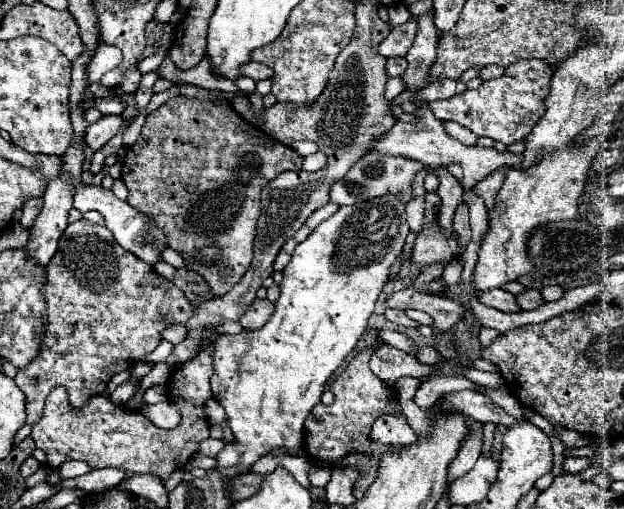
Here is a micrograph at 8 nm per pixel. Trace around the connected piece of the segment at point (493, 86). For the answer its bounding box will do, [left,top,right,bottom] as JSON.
[429,59,553,145]

